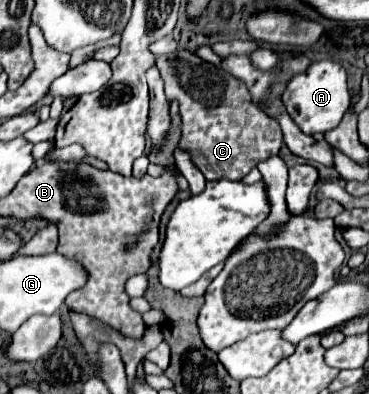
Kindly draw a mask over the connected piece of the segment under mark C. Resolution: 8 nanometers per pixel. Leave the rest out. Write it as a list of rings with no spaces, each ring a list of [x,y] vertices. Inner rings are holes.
[[[177,49],[157,57],[157,69],[165,81],[167,101],[179,103],[181,139],[177,149],[191,155],[191,161],[207,181],[243,179],[257,163],[279,153],[283,133],[279,123],[253,107],[247,87],[221,67],[203,61],[199,55]]]

